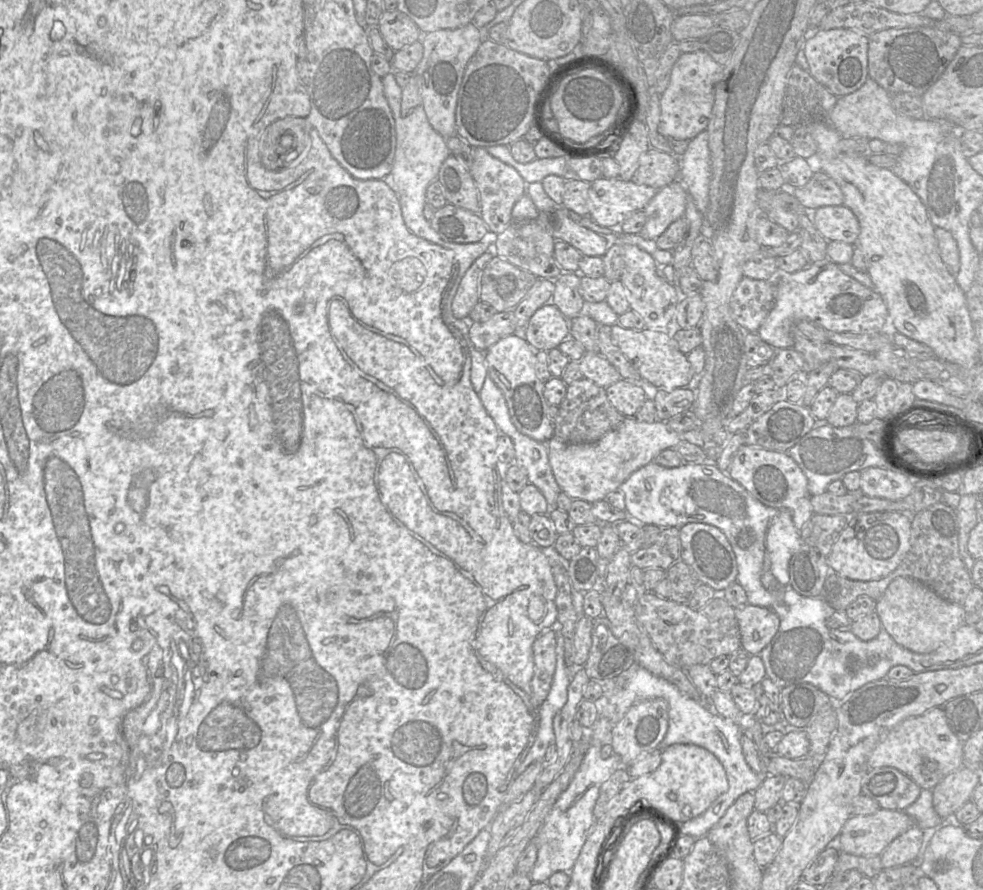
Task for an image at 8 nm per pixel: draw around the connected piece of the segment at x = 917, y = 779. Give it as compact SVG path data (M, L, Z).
M943 707L910 717L882 737L868 759L869 769L894 767L921 789L933 789L944 777L964 765L963 742L951 730Z

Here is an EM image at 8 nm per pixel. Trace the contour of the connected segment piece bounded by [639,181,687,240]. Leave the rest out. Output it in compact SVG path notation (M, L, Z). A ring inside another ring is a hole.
M679 181L661 188L643 209L646 221L639 234L645 239L657 239L672 222L684 216L686 204L687 192Z

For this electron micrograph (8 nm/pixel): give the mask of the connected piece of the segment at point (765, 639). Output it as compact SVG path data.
M745 604L735 608L741 647L750 655L758 655L776 635L780 620L772 610Z

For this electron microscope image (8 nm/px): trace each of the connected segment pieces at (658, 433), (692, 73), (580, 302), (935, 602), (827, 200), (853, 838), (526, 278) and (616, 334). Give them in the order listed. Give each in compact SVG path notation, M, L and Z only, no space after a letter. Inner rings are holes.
M626 417L617 429L594 443L568 444L553 436L546 442L548 460L562 492L573 500L584 500L592 504L617 491L632 473L653 462L661 451L678 444L681 434L670 429L661 420L648 423L635 417Z
M703 50L681 53L672 67L668 87L660 96L660 134L668 139L690 141L705 131L714 104L714 88L722 72L723 66Z
M562 272L554 280L551 302L570 321L584 313L584 299L579 293L581 276L579 272Z
M898 577L888 585L882 597L876 602L875 612L880 618L882 628L897 644L920 654L928 654L940 648L951 640L954 632L964 623L963 606L941 598L925 584L906 577Z
M816 171L803 187L787 187L784 183L778 191L789 192L804 208L812 211L823 206L841 206L844 204L844 196L840 187L822 171Z
M879 809L872 815L851 816L838 835L838 849L855 856L880 856L898 836L916 826L904 811Z
M493 255L484 267L480 277L479 300L490 304L496 312L514 310L537 280L538 277L534 274Z
M619 324L611 327L612 342L621 350L641 379L659 390L672 391L692 385L698 377L685 354L677 347L667 331L633 330Z

